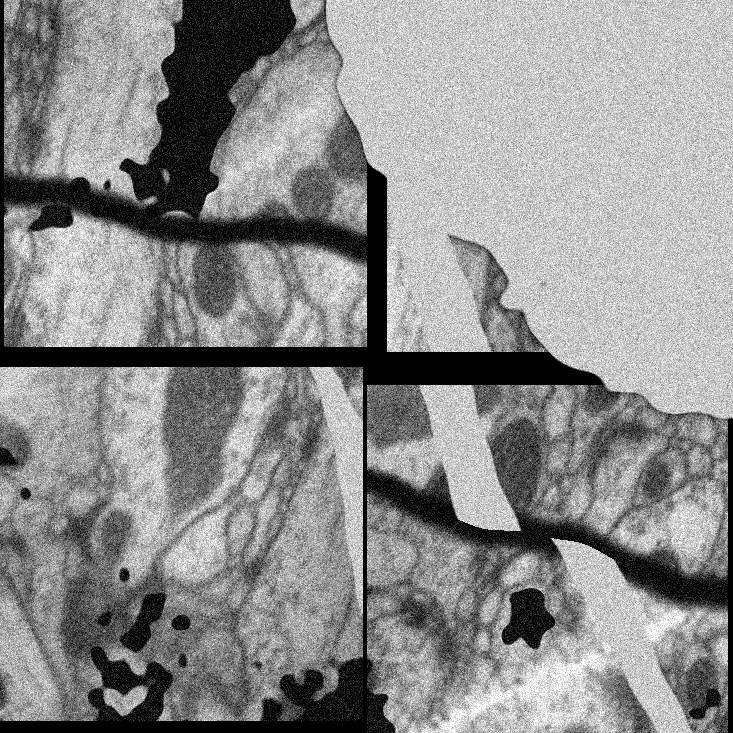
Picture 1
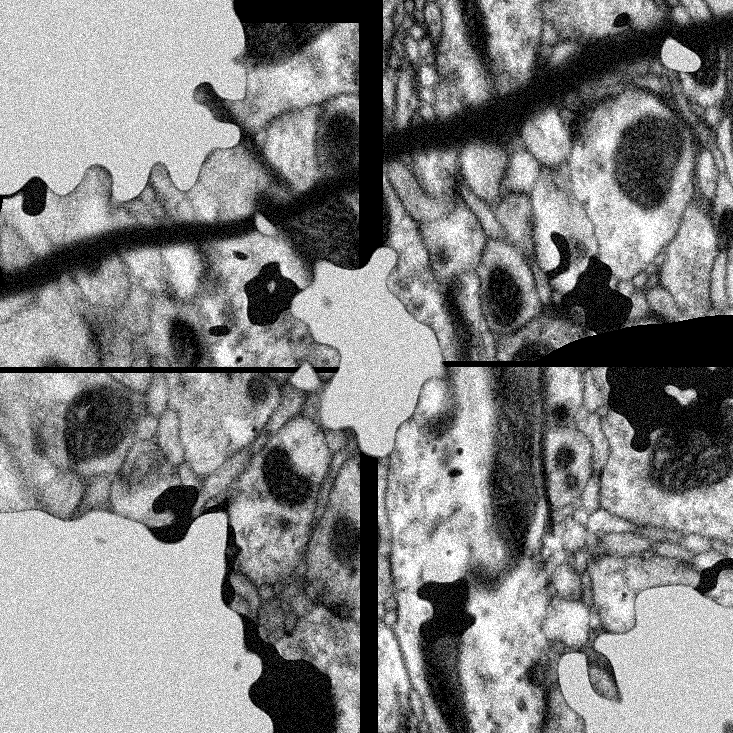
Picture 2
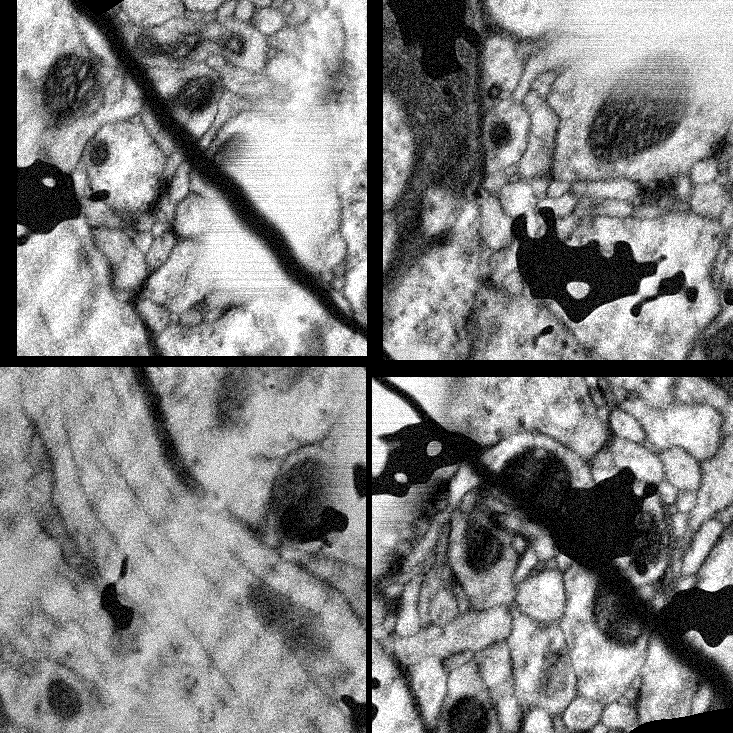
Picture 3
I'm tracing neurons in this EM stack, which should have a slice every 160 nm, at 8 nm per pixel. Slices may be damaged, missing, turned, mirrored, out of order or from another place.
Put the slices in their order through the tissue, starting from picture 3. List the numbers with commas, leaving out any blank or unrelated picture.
3, 2, 1

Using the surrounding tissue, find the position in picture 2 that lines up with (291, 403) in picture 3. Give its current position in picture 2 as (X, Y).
(319, 43)

